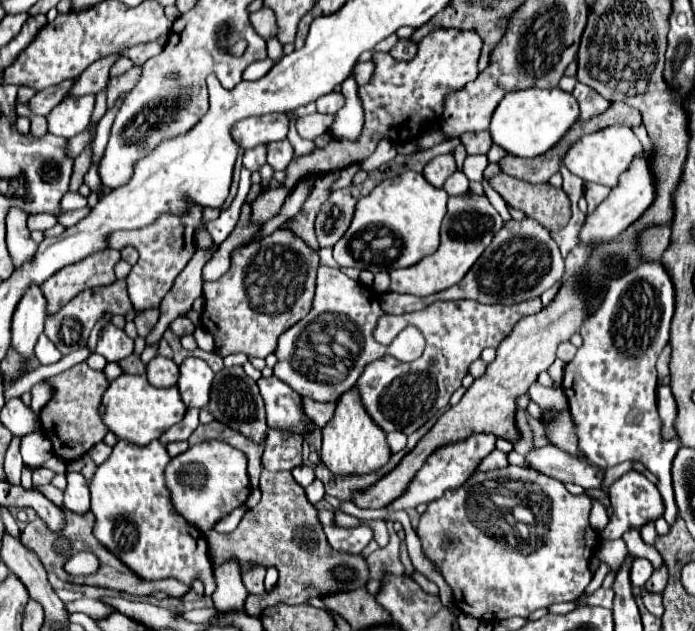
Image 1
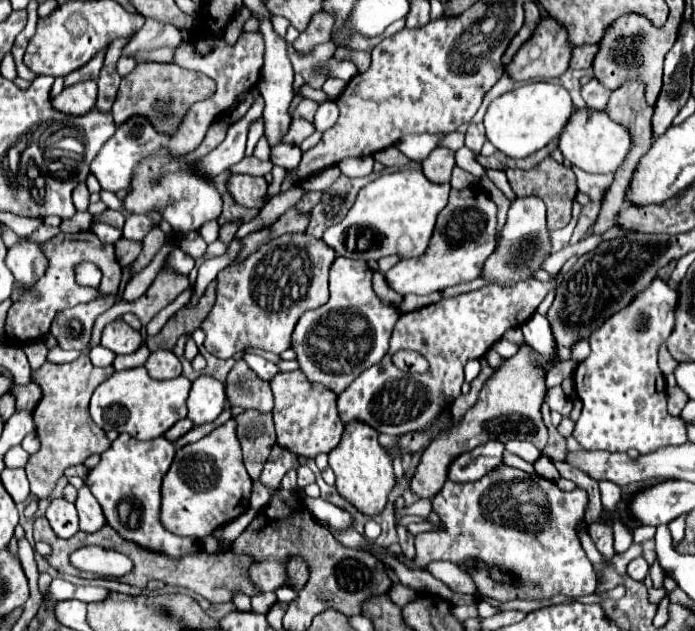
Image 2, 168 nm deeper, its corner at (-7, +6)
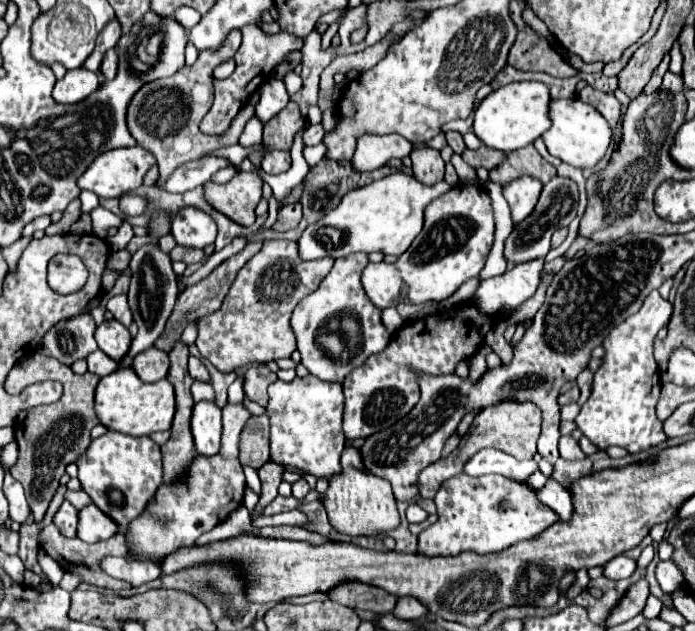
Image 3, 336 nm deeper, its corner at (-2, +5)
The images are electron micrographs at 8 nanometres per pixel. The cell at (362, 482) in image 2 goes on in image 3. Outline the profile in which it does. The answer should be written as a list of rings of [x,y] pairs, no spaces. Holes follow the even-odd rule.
[[[344,448],[342,474],[330,480],[324,508],[332,528],[348,536],[376,536],[382,532],[392,532],[400,526],[400,514],[390,484],[364,470],[360,452],[356,448]]]

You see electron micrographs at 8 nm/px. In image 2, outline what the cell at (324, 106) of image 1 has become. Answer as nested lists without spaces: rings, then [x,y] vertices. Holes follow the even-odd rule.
[[[333,101],[321,103],[319,109],[317,109],[317,113],[315,113],[315,121],[313,121],[315,127],[317,127],[317,131],[323,133],[329,127],[333,127],[335,121],[337,121],[337,115],[339,115],[339,109],[337,109],[337,105]]]

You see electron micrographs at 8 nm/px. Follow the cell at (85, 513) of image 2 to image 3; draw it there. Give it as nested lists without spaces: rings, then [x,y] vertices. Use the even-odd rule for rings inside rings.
[[[90,504],[80,510],[80,524],[78,524],[80,540],[88,544],[102,542],[114,536],[118,530],[120,530],[118,524],[114,524],[114,520],[110,520],[110,516],[106,516],[98,506]]]

